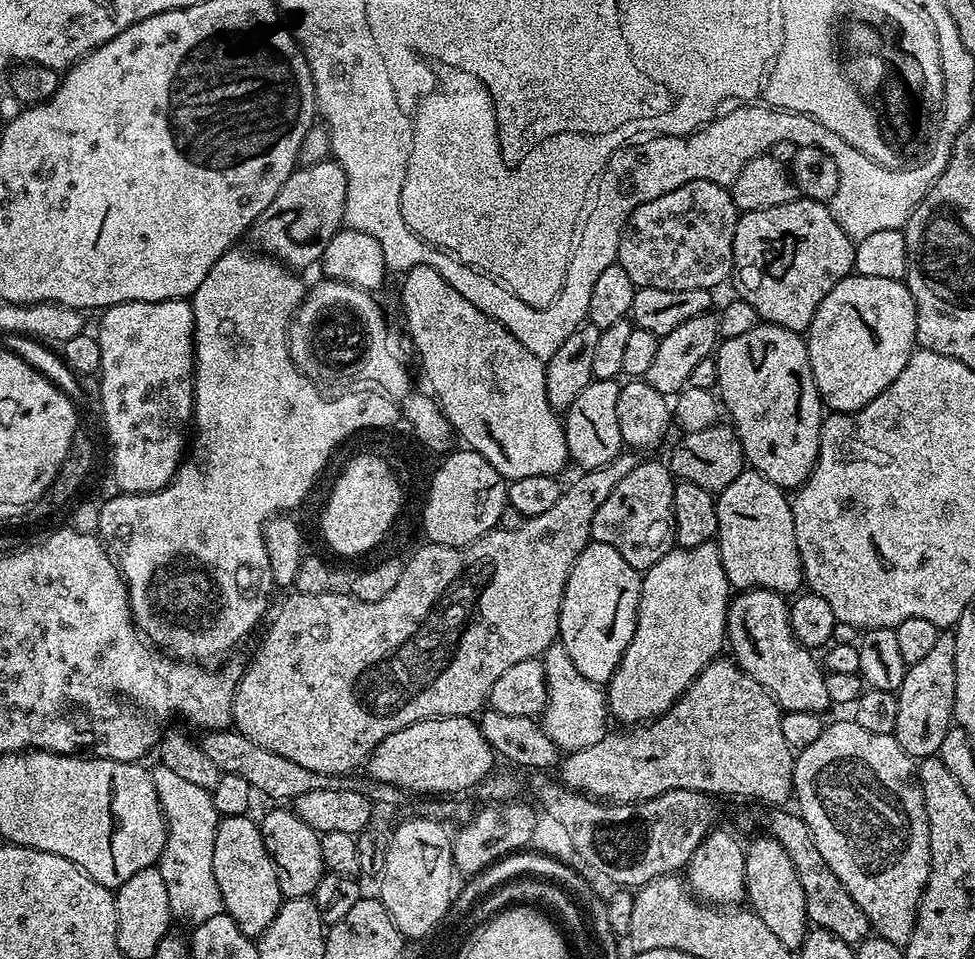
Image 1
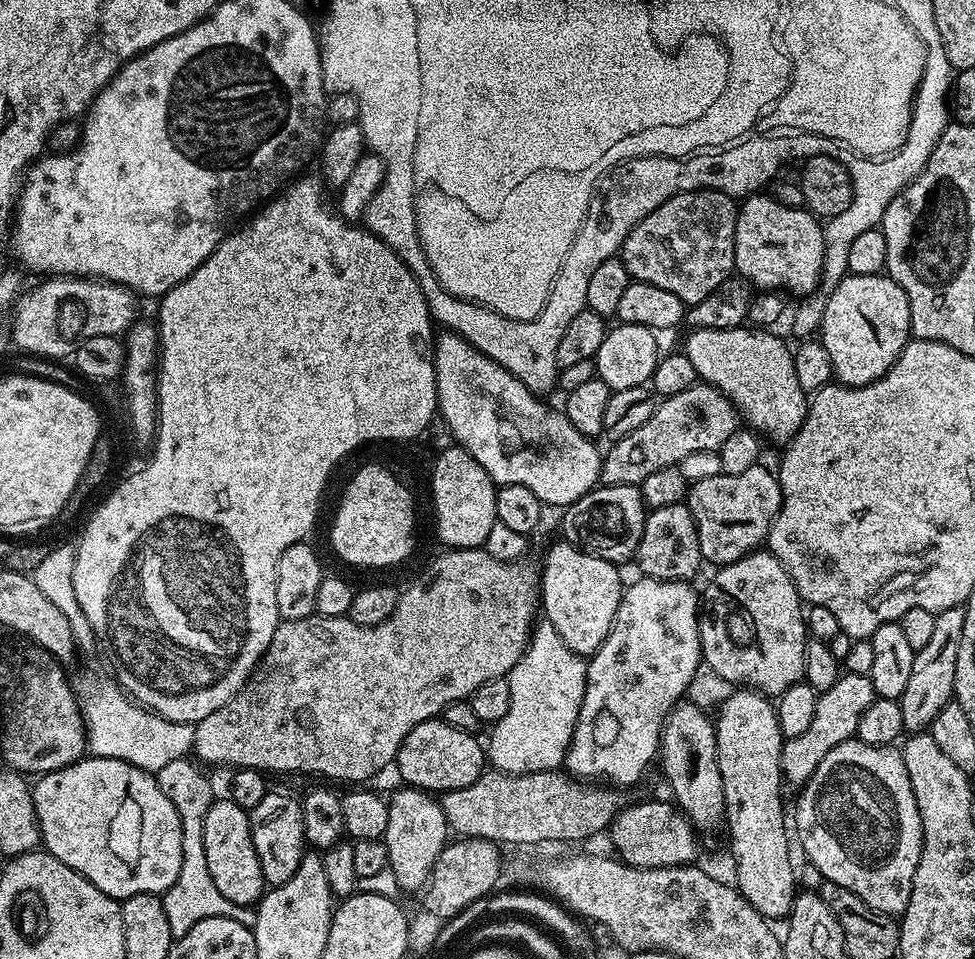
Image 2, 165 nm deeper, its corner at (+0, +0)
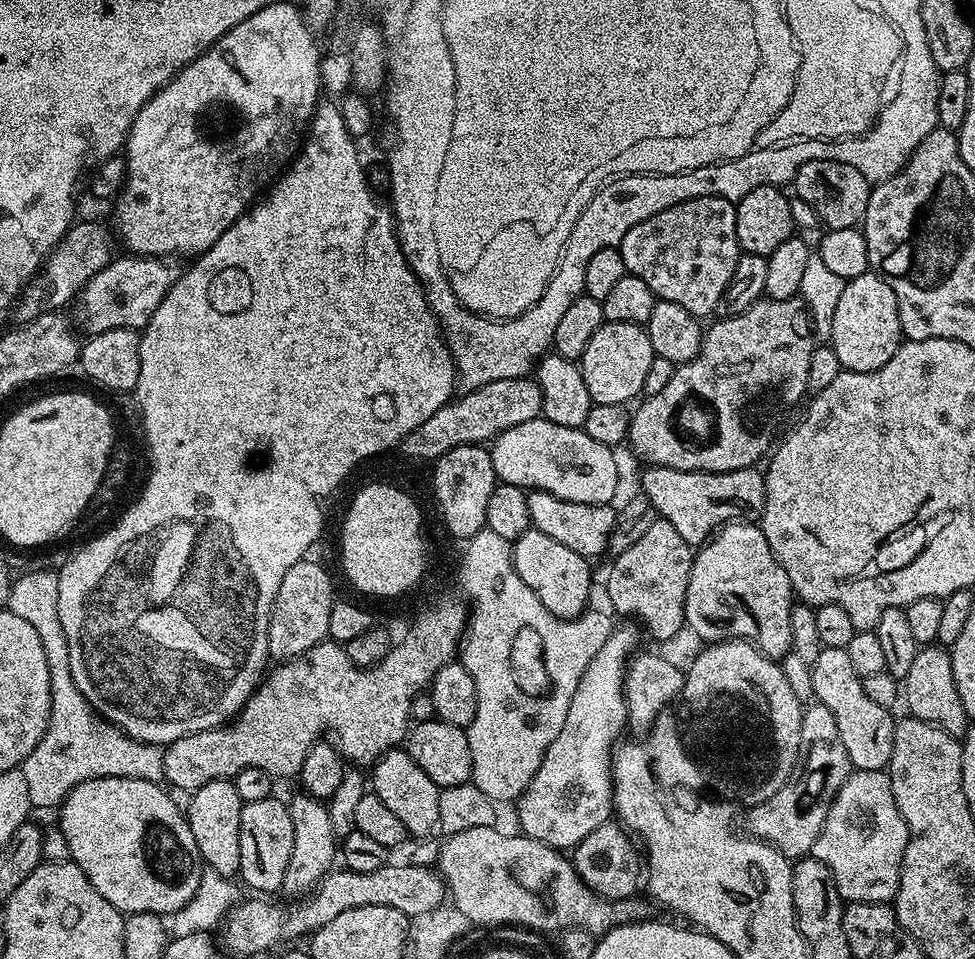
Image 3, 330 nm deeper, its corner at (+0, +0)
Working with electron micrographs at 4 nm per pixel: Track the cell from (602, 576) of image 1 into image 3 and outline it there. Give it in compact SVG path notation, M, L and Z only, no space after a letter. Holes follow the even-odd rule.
M534 527L521 534L512 545L512 561L518 570L518 578L526 582L538 594L542 606L563 620L573 620L589 607L588 595L592 592L592 568L589 561L562 542L554 542L547 534Z

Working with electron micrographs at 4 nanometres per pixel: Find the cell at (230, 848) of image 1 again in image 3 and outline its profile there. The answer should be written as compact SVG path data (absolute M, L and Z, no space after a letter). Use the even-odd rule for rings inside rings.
M211 780L206 786L191 793L186 809L188 825L198 842L200 859L210 870L232 878L239 873L242 862L242 838L240 819L245 804L238 798L238 790L232 780Z

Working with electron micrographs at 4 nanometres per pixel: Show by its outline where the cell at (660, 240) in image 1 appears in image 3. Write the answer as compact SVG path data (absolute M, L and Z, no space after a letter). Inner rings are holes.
M717 196L678 202L678 206L658 210L658 214L646 218L646 222L630 226L630 230L626 230L626 238L622 238L618 247L622 254L625 273L634 278L642 278L642 282L650 286L657 300L678 302L678 306L682 306L682 310L686 310L690 315L705 318L704 316L719 309L722 294L726 294L734 278L738 258L742 254L736 229L736 204Z

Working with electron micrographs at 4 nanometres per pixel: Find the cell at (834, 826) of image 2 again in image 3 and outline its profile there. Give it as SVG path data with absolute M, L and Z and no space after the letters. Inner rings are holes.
M856 770L849 775L832 801L826 822L822 826L822 834L818 834L810 855L828 867L841 900L882 904L895 897L900 885L900 867L908 837L908 827L894 802L894 790L887 771Z

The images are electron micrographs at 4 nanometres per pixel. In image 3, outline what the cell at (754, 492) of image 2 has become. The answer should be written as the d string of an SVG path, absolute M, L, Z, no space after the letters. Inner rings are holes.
M648 466L640 476L639 491L656 508L661 520L670 522L687 544L703 546L721 526L739 521L747 512L764 510L764 472L759 467L729 472L687 472Z

